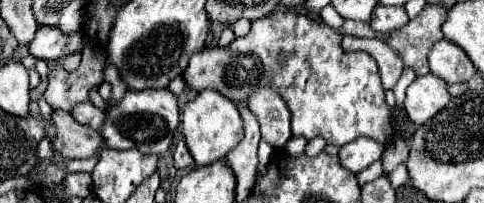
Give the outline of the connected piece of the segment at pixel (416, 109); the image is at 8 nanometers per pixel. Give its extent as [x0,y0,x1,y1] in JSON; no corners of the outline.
[403,72,451,124]

